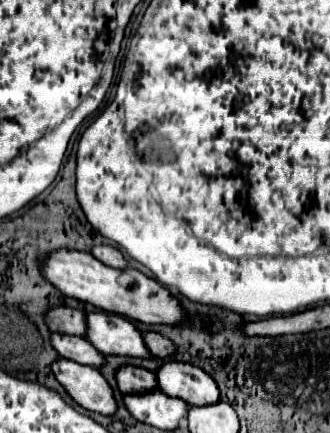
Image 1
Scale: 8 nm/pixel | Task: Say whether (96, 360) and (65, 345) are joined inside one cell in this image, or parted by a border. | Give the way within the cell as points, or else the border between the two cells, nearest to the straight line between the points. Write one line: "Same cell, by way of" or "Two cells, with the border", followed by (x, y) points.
Same cell, by way of (80, 357)

